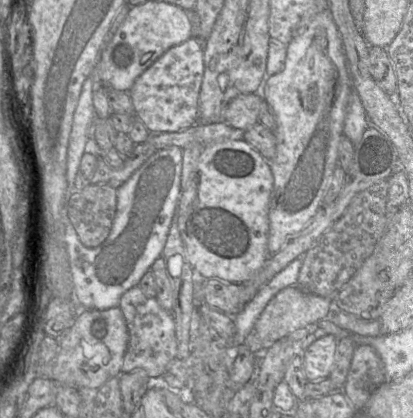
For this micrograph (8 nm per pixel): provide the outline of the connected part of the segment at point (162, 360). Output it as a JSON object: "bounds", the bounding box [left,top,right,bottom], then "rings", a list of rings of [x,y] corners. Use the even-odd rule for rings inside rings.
{"bounds":[119,286,177,387],"rings":[[[139,286],[130,288],[122,295],[119,307],[124,315],[129,334],[122,373],[130,373],[135,368],[140,368],[146,371],[155,387],[165,386],[162,376],[171,361],[177,357],[175,320],[172,311],[163,309],[156,298],[147,297]]]}

